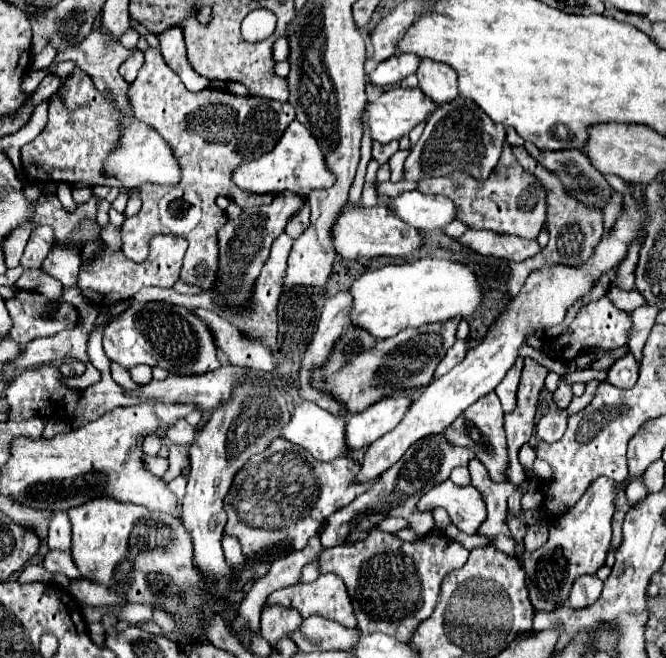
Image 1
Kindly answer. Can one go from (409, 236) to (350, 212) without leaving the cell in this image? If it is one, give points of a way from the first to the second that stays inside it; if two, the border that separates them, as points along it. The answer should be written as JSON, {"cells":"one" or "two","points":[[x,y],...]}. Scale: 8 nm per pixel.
{"cells":"one","points":[[400,226]]}

